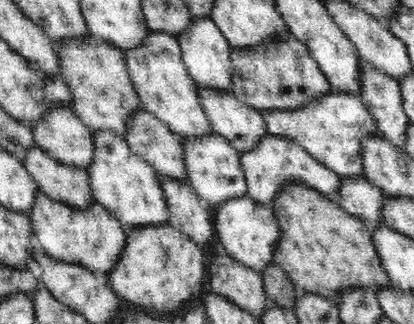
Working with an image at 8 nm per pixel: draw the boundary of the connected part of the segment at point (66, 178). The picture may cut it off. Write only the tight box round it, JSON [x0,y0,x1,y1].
[22,143,94,209]

